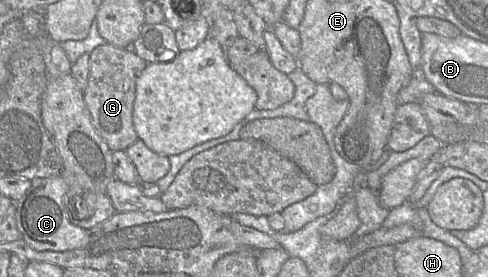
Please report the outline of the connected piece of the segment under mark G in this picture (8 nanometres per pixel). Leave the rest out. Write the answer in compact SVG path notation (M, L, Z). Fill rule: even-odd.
M111 44L100 45L89 54L89 76L83 97L96 132L113 152L125 151L139 139L133 124L133 106L137 79L147 65L135 52Z

